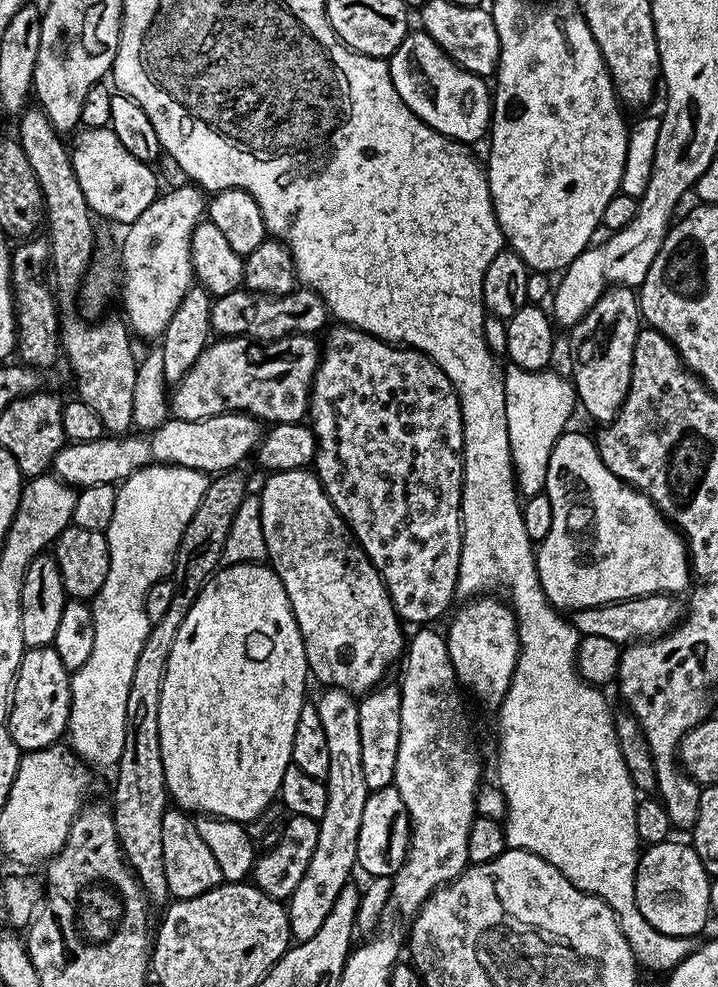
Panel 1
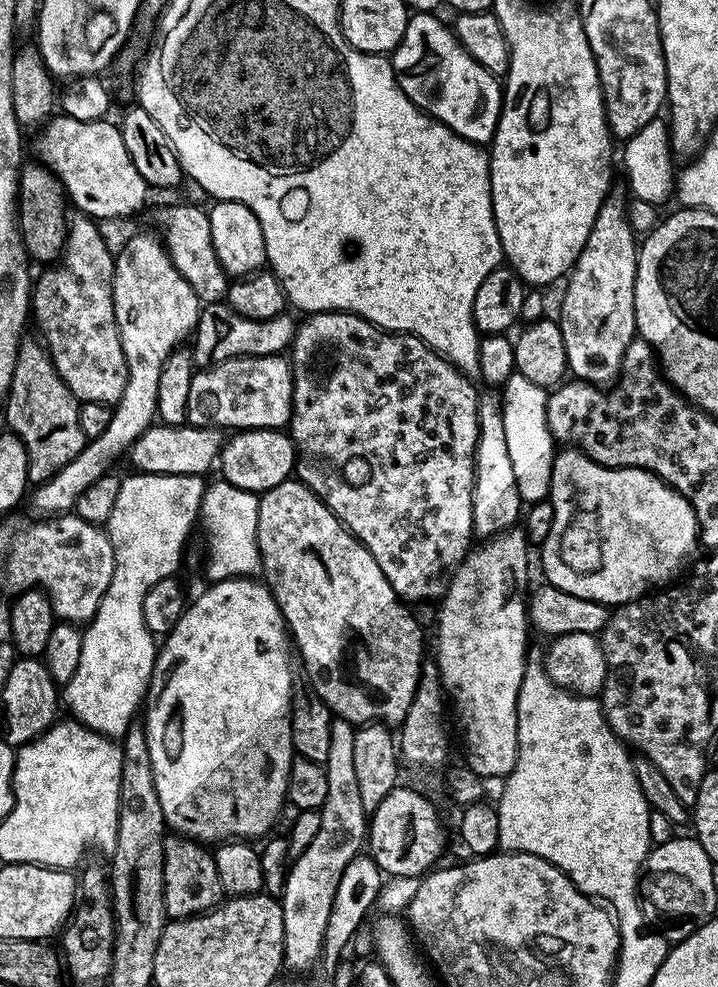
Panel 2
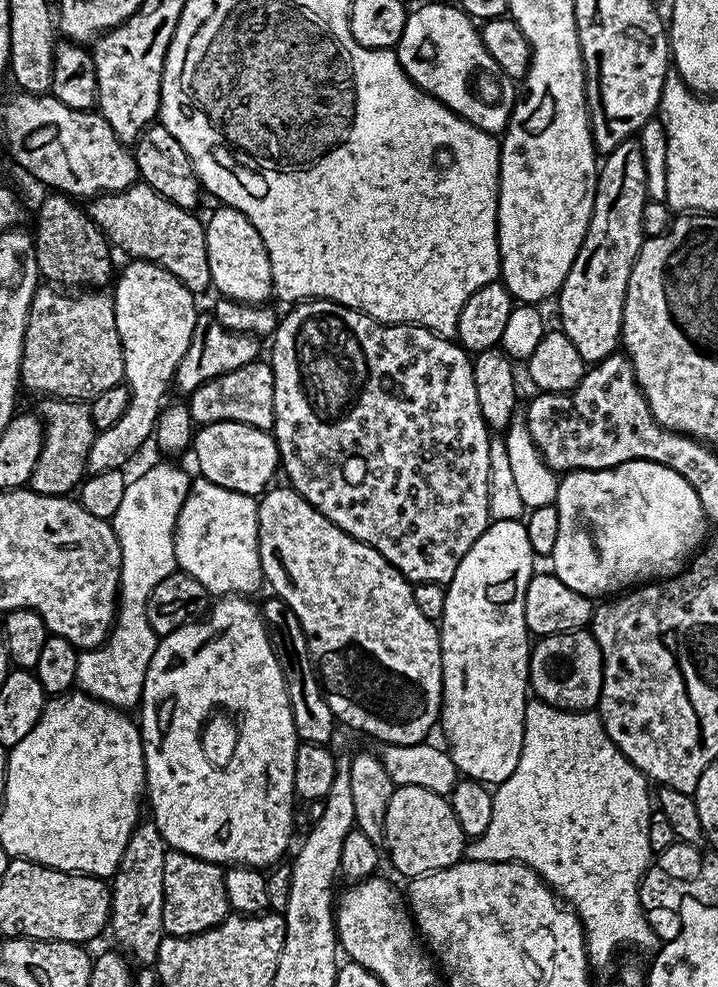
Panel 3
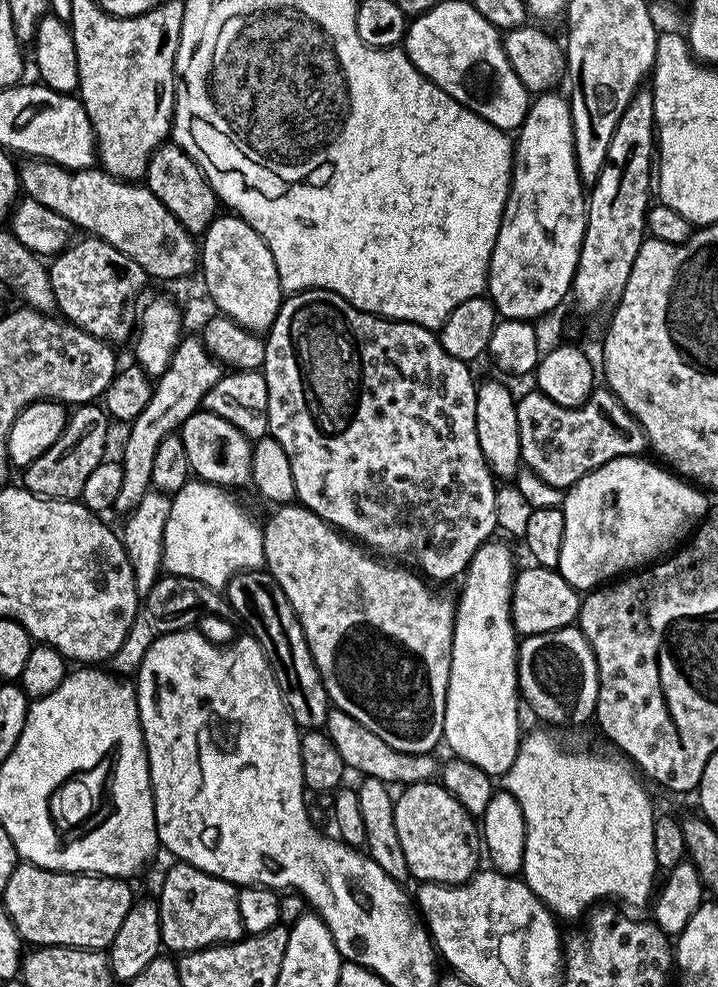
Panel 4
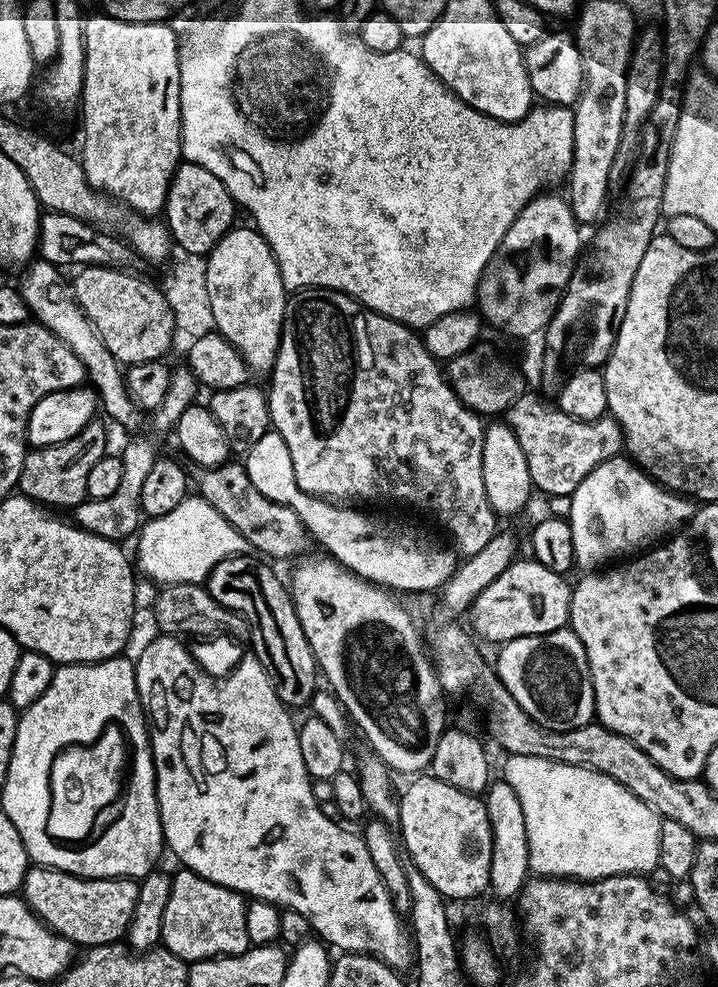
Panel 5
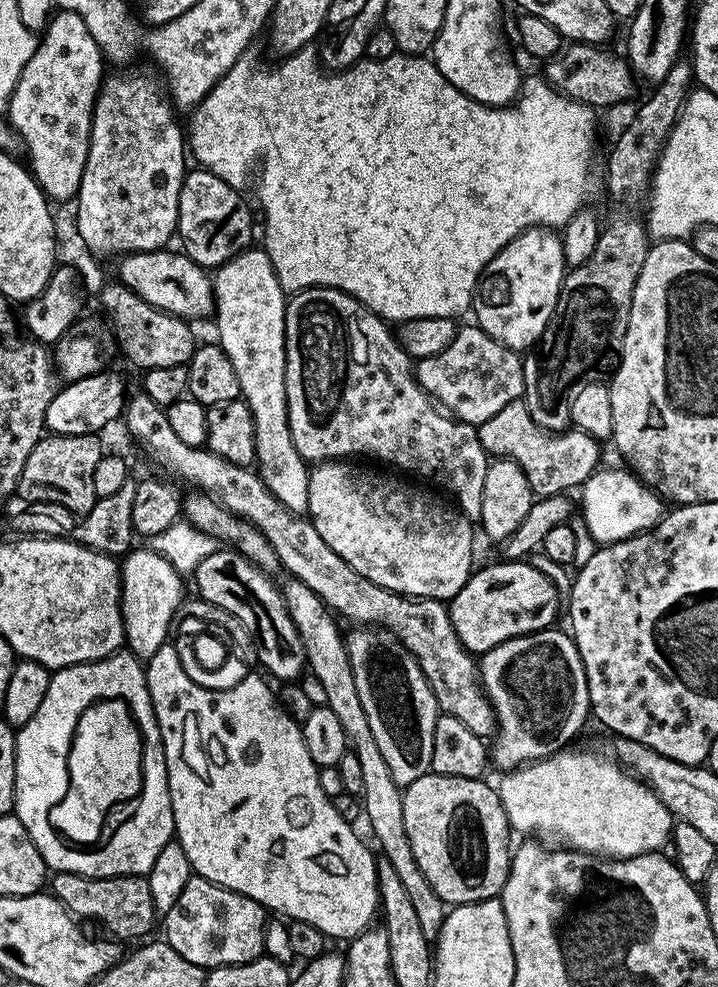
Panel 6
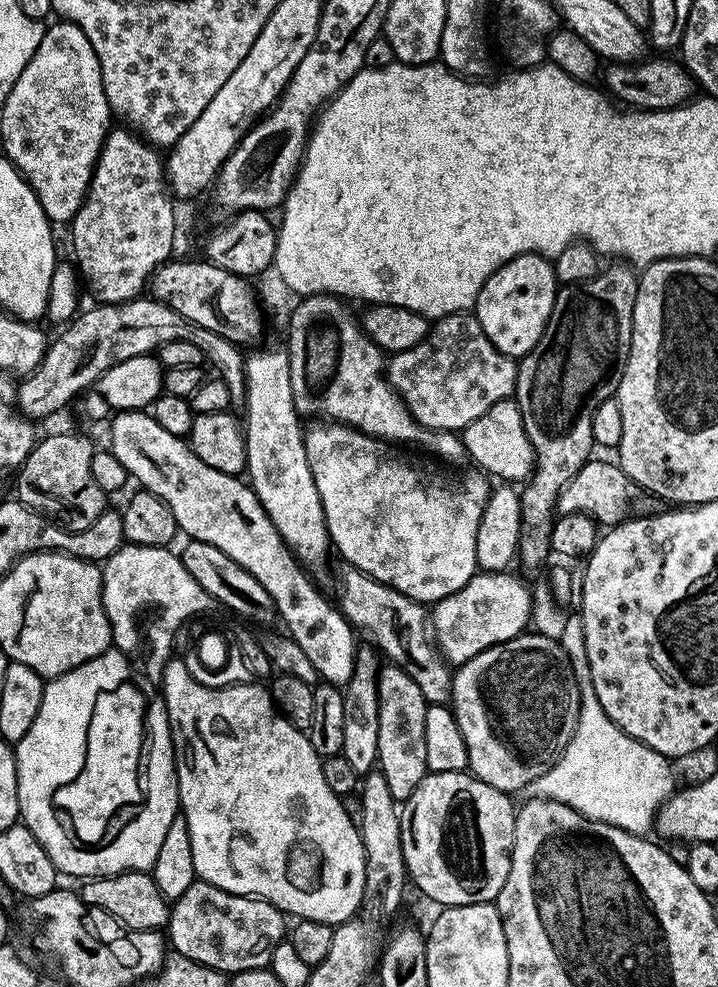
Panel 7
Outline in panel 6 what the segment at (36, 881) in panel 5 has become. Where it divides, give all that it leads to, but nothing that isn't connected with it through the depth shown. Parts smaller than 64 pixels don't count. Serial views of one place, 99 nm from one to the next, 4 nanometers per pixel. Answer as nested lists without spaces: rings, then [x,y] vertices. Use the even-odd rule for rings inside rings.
[[[57,872],[51,877],[50,888],[56,899],[72,915],[82,920],[83,918],[90,918],[100,922],[109,931],[107,933],[111,937],[122,942],[132,938],[143,939],[142,936],[151,930],[154,918],[156,918],[147,877],[89,877],[78,876],[69,872]]]

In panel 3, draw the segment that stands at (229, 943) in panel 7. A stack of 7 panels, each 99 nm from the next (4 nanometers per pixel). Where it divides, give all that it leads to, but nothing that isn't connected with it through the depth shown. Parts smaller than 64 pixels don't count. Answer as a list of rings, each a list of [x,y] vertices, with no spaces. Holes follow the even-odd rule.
[[[168,850],[164,853],[162,886],[162,922],[169,936],[197,936],[200,932],[218,926],[230,915],[226,898],[225,869],[185,852]]]

